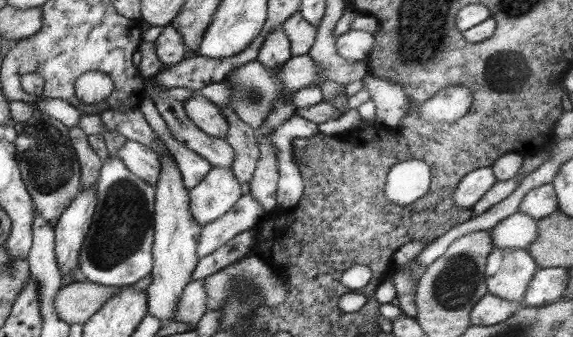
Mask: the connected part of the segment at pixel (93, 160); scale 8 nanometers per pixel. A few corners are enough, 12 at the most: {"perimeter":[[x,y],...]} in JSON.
{"perimeter":[[77,125],[68,131],[80,166],[79,192],[95,186],[100,158]]}

